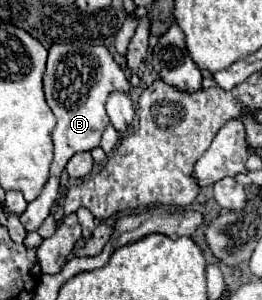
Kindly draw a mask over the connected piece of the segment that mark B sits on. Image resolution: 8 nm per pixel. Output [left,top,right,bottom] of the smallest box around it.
[21,44,129,232]

